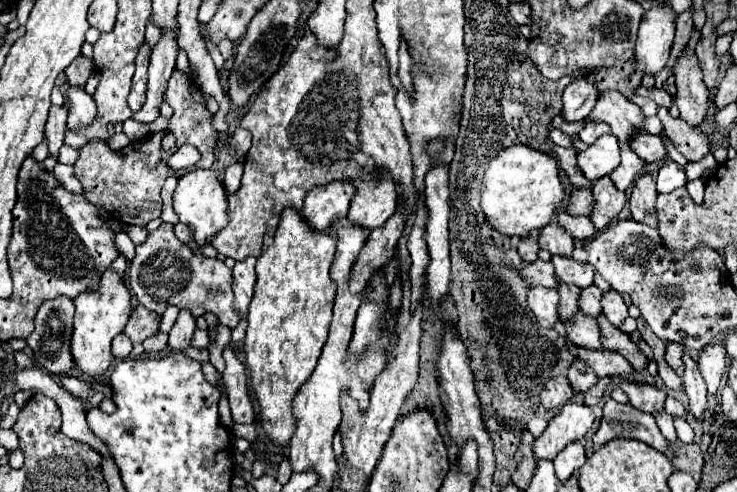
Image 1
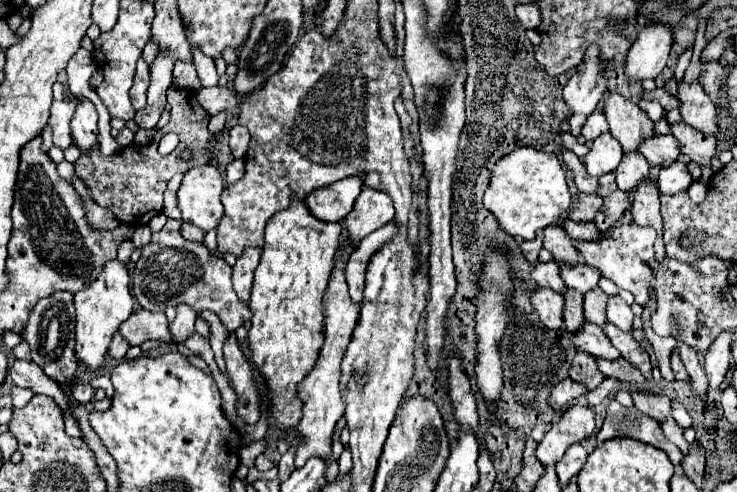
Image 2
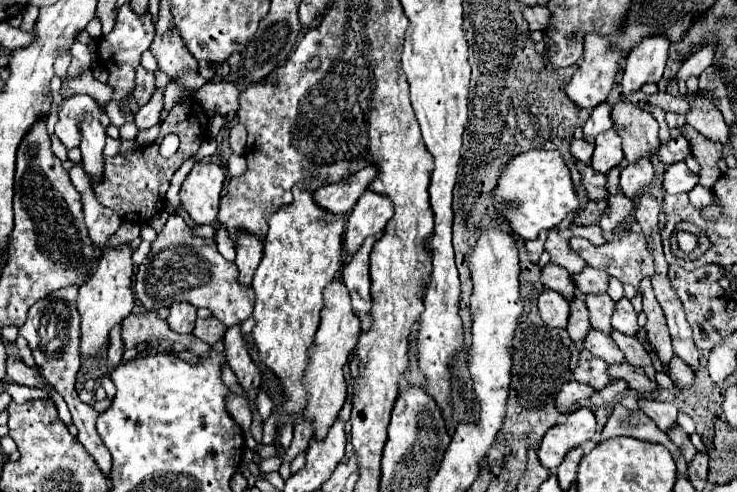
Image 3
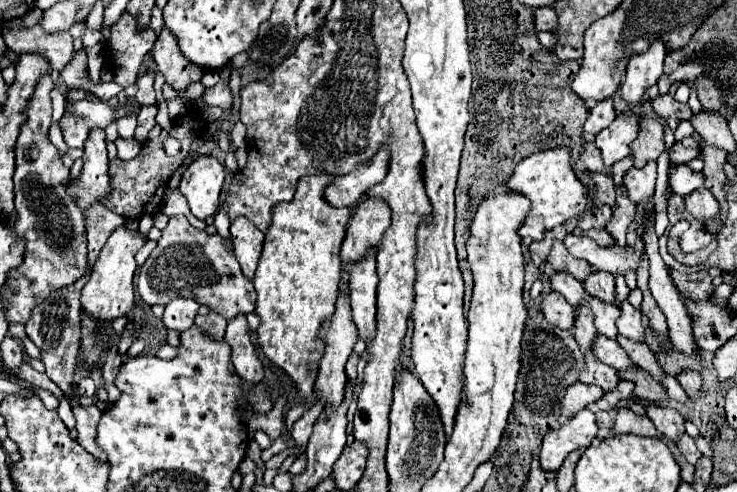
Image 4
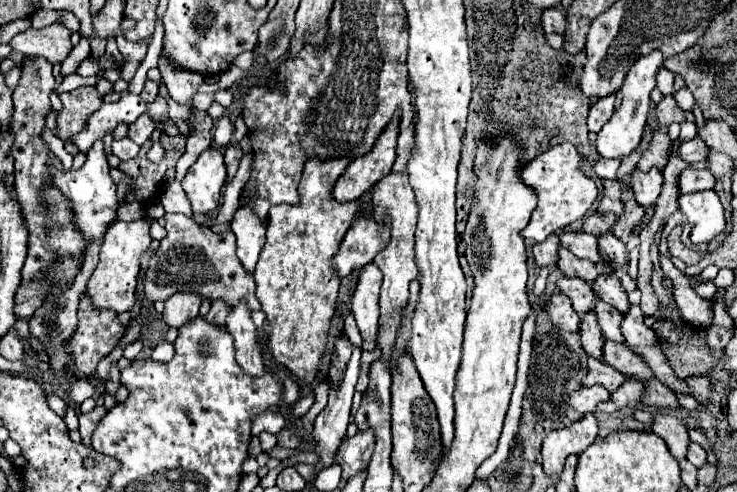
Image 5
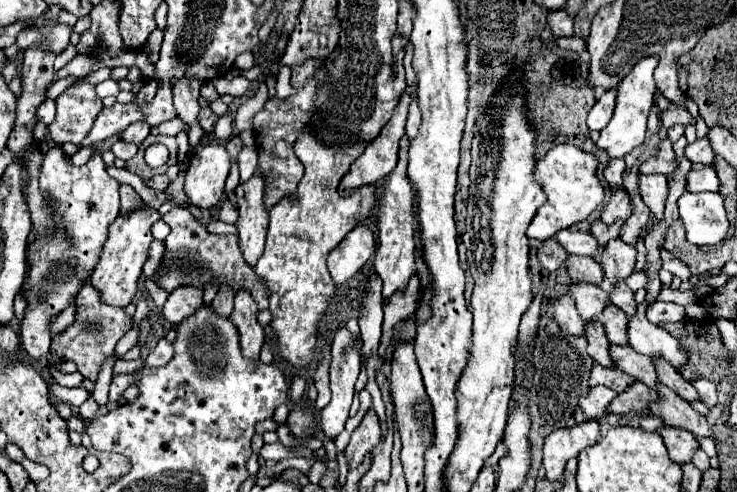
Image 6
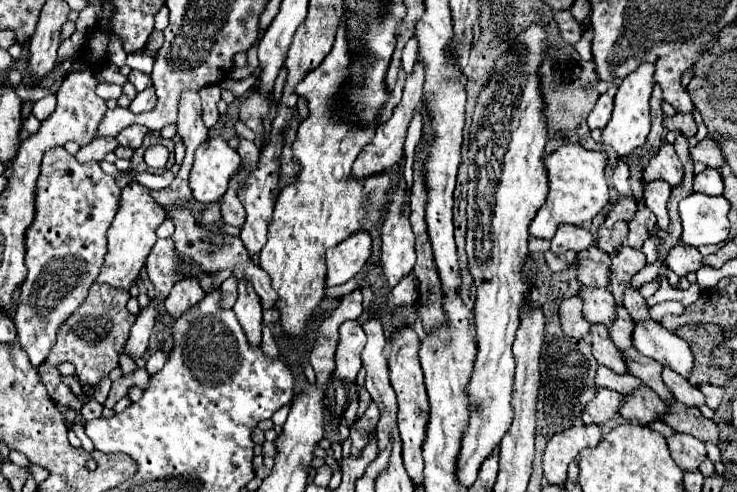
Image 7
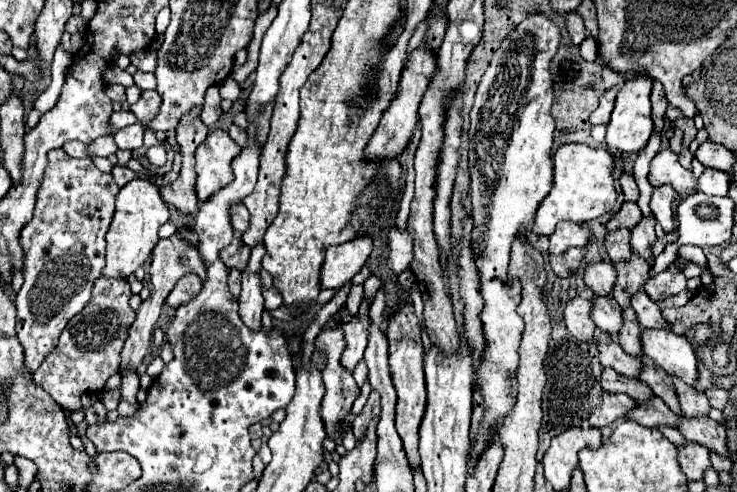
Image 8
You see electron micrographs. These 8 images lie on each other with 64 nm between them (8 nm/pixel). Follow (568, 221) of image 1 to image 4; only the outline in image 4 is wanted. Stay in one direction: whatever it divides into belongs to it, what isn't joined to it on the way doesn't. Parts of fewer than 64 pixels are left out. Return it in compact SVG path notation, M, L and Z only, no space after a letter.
M602 228L602 230L588 230L588 232L580 232L580 234L594 238L602 248L610 248L610 246L614 246L614 244L616 244L616 240L612 240L612 238L610 238L610 234L608 234L604 228Z

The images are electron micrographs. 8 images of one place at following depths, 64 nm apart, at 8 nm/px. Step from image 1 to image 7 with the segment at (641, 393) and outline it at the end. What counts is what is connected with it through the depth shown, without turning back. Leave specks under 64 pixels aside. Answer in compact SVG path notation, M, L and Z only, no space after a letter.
M674 434L672 438L666 438L674 462L684 470L684 472L698 472L700 464L708 458L706 448L702 442L694 440L692 436L686 434Z

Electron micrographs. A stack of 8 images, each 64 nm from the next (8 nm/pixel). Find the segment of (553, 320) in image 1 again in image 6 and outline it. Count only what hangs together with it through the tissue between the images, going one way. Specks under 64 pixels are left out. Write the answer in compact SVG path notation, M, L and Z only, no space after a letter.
M560 296L554 302L554 318L558 320L558 326L562 332L572 336L582 336L586 330L586 322L578 316L576 302L572 296Z

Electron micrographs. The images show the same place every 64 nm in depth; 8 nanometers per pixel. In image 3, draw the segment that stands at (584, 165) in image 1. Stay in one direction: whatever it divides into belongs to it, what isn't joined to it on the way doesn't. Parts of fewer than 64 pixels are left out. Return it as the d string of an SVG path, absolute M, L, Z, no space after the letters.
M610 128L608 132L602 132L594 140L594 158L592 158L592 168L596 172L608 172L610 168L618 166L624 160L624 150L622 150L622 138L616 132L616 128Z

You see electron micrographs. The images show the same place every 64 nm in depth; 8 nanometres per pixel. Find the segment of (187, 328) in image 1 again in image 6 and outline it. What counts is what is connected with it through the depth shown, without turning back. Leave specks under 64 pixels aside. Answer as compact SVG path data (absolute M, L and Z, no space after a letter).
M178 286L170 292L164 304L164 316L172 324L180 324L186 316L196 312L202 304L202 290L198 286Z

